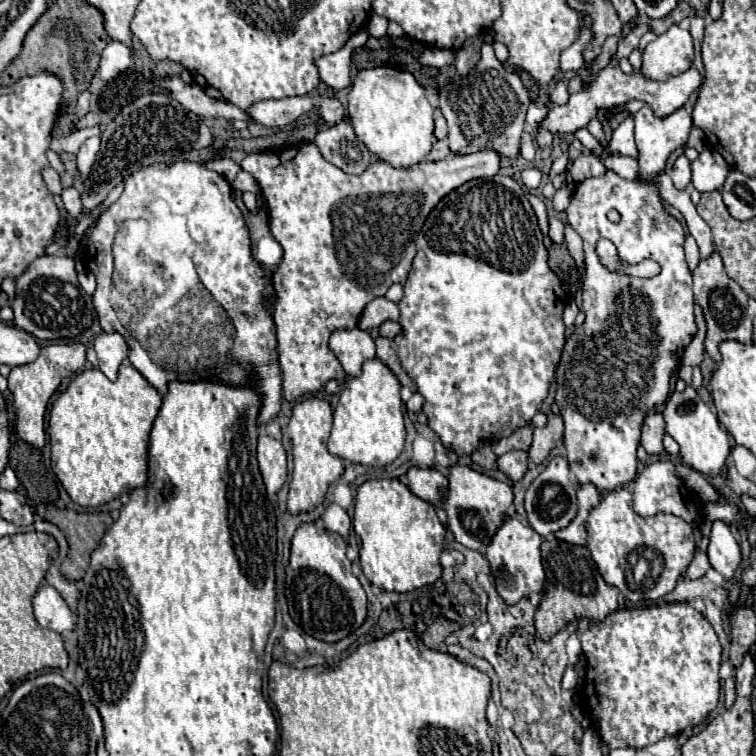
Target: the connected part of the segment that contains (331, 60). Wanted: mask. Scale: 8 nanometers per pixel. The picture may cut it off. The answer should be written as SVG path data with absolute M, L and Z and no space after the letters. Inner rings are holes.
M356 33L340 51L326 57L318 57L314 61L314 65L318 67L318 75L326 85L330 85L332 89L342 89L350 85L350 55L354 47L364 45L366 37L366 33Z

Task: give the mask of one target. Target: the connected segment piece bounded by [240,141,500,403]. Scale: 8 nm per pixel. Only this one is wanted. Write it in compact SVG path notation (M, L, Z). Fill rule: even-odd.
M300 143L300 145L292 145L292 147L282 147L282 149L276 149L276 151L270 151L270 153L254 153L254 155L246 155L246 159L240 163L244 171L252 173L262 189L262 195L266 199L266 205L268 205L268 213L270 213L270 231L274 235L274 239L282 245L284 249L284 257L282 257L282 263L278 265L278 271L274 273L272 277L272 285L276 289L276 295L278 295L278 301L274 303L274 311L272 311L272 319L274 319L274 325L276 325L276 341L278 341L278 347L276 347L276 353L278 353L278 363L280 363L280 369L282 369L282 391L284 391L284 397L292 403L296 401L298 397L306 395L306 393L316 393L318 389L322 389L330 379L338 379L340 383L346 379L346 373L340 365L340 361L336 359L336 355L332 353L332 349L328 347L328 337L332 331L336 329L352 329L358 325L358 319L364 311L364 307L384 295L388 291L388 287L392 283L404 283L406 281L406 275L412 267L412 261L416 257L416 235L420 233L420 227L424 225L428 213L436 207L436 203L448 195L452 189L460 187L462 183L470 181L470 179L480 179L480 177L494 177L498 171L500 171L500 153L496 151L482 151L482 153L474 153L474 155L448 155L446 159L442 161L436 161L436 163L430 163L430 161L422 161L422 163L416 163L412 167L406 167L406 169L394 169L390 163L386 161L374 161L366 173L362 175L348 175L348 173L342 173L336 165L328 163L322 153L318 151L316 143ZM336 209L336 239L334 239L334 221L332 221L332 213Z

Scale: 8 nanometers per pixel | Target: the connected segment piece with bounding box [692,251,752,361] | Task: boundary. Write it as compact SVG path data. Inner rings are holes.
M714 251L708 259L700 259L698 267L694 269L694 303L702 307L704 321L706 321L706 353L720 361L718 353L718 341L726 339L738 339L742 343L750 343L752 339L752 319L748 315L748 293L728 277L724 271L724 263L718 251Z

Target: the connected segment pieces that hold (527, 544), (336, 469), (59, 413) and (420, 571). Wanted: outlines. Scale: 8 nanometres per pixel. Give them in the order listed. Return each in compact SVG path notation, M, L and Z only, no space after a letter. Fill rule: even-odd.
M504 517L492 541L488 543L486 559L492 567L496 589L508 605L512 605L514 601L520 601L522 597L528 597L530 593L542 593L546 575L544 575L542 557L540 557L540 543L542 543L540 535L530 525L520 523L516 517Z
M308 397L294 405L292 417L288 423L288 435L292 441L292 457L294 457L294 473L290 481L288 493L288 511L300 513L310 511L324 501L328 487L340 479L344 473L344 463L338 455L328 451L328 437L332 429L332 407L328 401L318 397Z
M124 361L120 365L116 381L108 381L108 377L100 369L86 369L76 375L68 389L54 399L48 419L52 469L76 505L98 507L116 499L120 493L130 493L132 489L146 485L148 441L160 405L162 395L130 365L130 361Z
M370 479L358 487L356 505L354 505L354 533L360 541L360 565L366 575L366 579L384 589L384 591L414 591L418 587L424 587L428 583L434 583L442 575L440 567L440 551L444 549L446 539L446 527L440 523L436 509L428 503L416 497L404 481L400 479Z

